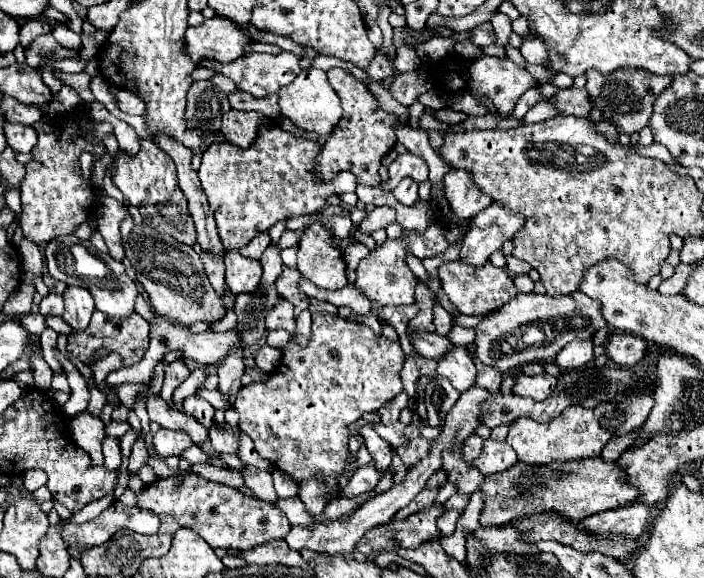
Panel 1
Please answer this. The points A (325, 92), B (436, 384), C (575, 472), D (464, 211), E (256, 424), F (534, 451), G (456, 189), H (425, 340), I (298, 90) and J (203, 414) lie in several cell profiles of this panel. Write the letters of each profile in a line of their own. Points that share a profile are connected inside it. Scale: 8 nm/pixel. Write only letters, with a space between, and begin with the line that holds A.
A I
B
C
D G
E
F
H
J

